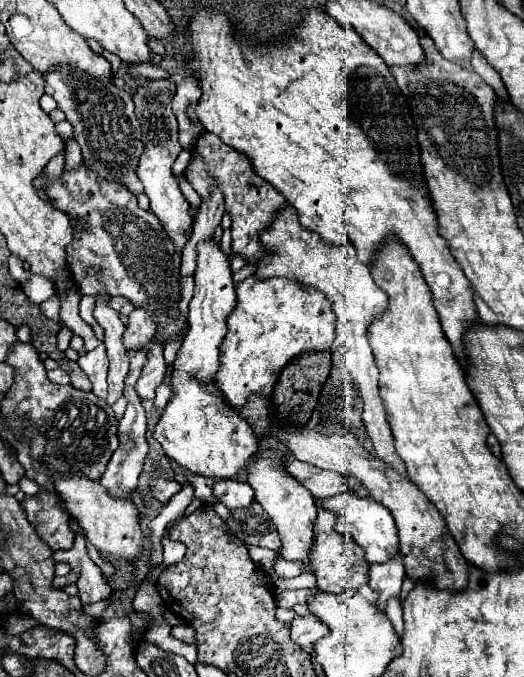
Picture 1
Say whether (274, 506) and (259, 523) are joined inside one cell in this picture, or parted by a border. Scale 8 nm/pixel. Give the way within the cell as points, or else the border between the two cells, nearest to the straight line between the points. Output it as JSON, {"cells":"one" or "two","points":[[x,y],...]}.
{"cells":"two","points":[[255,502],[264,508],[267,516],[274,522],[278,530],[282,540],[282,548],[279,553]]}

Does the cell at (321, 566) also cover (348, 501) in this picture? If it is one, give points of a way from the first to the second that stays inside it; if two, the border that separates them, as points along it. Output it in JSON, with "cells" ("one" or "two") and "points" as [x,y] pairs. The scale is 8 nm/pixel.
{"cells":"two","points":[[318,507],[327,509],[335,515],[336,531],[354,539],[364,550],[365,560],[369,564]]}

